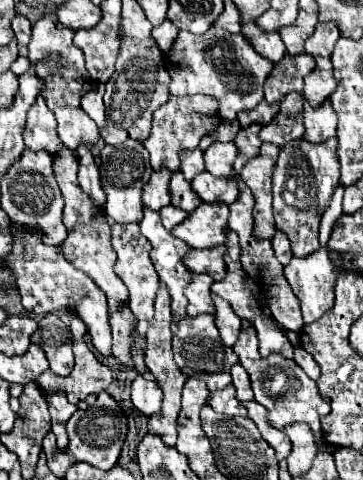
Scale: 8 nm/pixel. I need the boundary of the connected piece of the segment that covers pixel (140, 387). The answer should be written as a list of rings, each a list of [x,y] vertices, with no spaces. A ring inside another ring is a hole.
[[[137,376],[133,380],[131,402],[141,414],[153,416],[155,412],[159,412],[161,410],[161,400],[163,400],[163,392],[161,392],[161,388],[155,380],[147,380],[143,376]]]

